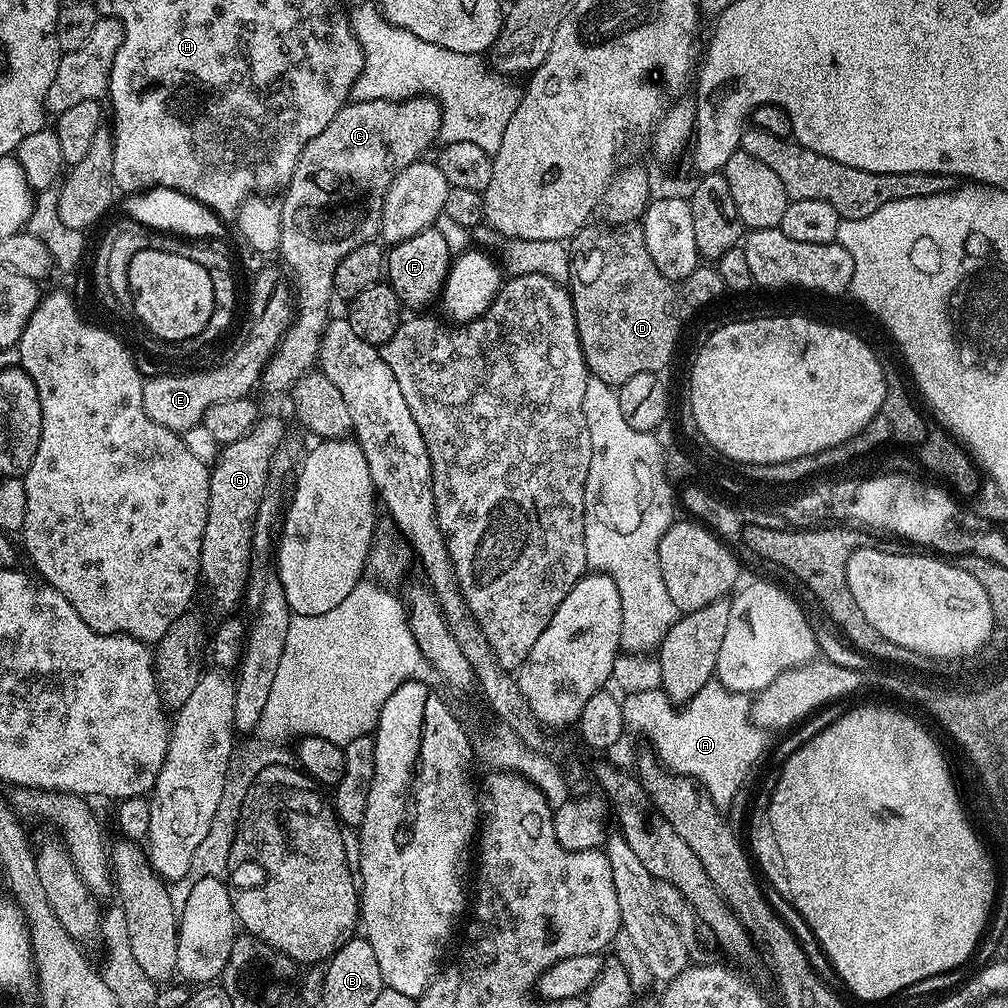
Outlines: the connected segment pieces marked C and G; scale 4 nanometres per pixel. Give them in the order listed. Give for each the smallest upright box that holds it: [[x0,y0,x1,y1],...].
[[262,96,440,393],[200,415,285,614]]

